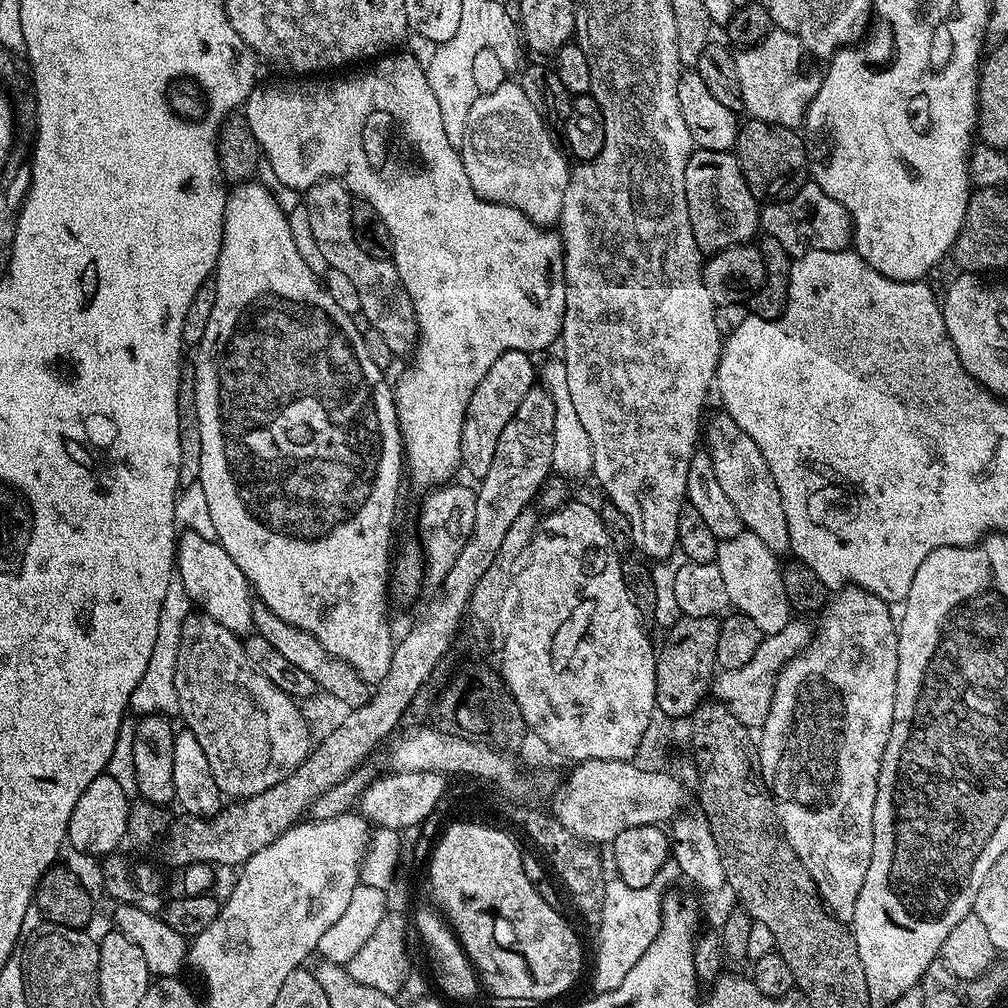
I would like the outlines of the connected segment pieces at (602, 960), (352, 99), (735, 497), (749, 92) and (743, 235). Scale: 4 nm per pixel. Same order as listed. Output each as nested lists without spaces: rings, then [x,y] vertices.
[[[669,859],[655,876],[654,882],[646,887],[626,885],[619,878],[609,879],[604,886],[603,905],[600,908],[600,921],[596,925],[598,936],[594,950],[594,972],[592,990],[606,993],[617,989],[626,978],[638,958],[649,949],[661,928],[661,906],[664,889],[670,882],[681,877],[681,868],[676,860]]]
[[[400,50],[395,54],[384,54],[379,57],[364,73],[356,72],[353,76],[332,78],[280,78],[277,84],[264,85],[257,83],[248,99],[242,105],[242,115],[254,132],[254,138],[260,147],[263,159],[268,160],[276,180],[288,188],[307,190],[318,181],[331,178],[340,181],[353,197],[371,206],[386,222],[392,235],[392,263],[398,270],[398,278],[402,278],[402,286],[406,286],[406,294],[410,294],[410,302],[414,302],[414,314],[420,327],[420,339],[416,345],[412,368],[404,368],[402,375],[394,385],[396,393],[396,421],[400,424],[400,438],[404,445],[406,470],[412,474],[416,484],[428,486],[447,485],[457,471],[461,471],[460,443],[462,442],[462,422],[468,413],[468,403],[478,390],[478,382],[486,378],[486,370],[498,362],[502,354],[510,350],[518,350],[529,354],[537,354],[543,348],[554,345],[560,339],[564,307],[566,306],[566,282],[564,281],[564,242],[559,231],[545,230],[534,223],[526,214],[505,204],[496,204],[493,200],[483,200],[470,186],[470,178],[466,178],[466,170],[462,166],[462,158],[457,145],[450,142],[446,130],[442,130],[442,110],[438,110],[438,98],[434,98],[434,90],[428,85],[428,73],[419,65],[411,53]]]
[[[723,410],[717,412],[706,424],[706,448],[714,466],[714,478],[718,486],[722,486],[722,494],[726,494],[734,510],[738,510],[738,518],[742,518],[745,529],[762,538],[771,552],[787,553],[792,547],[792,536],[788,532],[786,510],[782,510],[782,494],[778,494],[774,474],[770,474],[770,466],[766,466],[766,458],[762,450],[758,450],[756,440],[740,429],[731,414]]]
[[[773,30],[755,48],[737,51],[735,58],[743,111],[748,112],[747,115],[753,120],[799,129],[818,87],[817,81],[812,81],[804,73],[806,53],[799,38],[783,30]]]
[[[696,148],[686,162],[686,206],[690,214],[690,226],[694,234],[694,242],[700,245],[705,253],[711,254],[731,244],[746,244],[753,239],[755,232],[761,231],[761,205],[750,194],[750,186],[746,186],[746,178],[742,174],[740,164],[736,160],[735,151],[719,152]]]

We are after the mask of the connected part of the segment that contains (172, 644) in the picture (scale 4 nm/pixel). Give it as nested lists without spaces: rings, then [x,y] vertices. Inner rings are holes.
[[[173,578],[166,590],[166,598],[162,598],[162,614],[158,618],[158,638],[155,639],[154,651],[143,671],[142,681],[134,688],[129,704],[131,713],[137,716],[164,715],[170,718],[180,713],[178,694],[174,688],[174,670],[177,668],[178,645],[181,641],[182,624],[193,611],[192,600],[186,594],[186,586],[182,586],[179,578]]]

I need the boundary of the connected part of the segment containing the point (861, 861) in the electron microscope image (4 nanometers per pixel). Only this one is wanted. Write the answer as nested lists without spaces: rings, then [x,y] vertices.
[[[855,586],[837,591],[819,613],[820,628],[813,635],[808,647],[795,656],[780,671],[780,677],[770,702],[770,714],[766,714],[764,727],[758,732],[758,751],[760,769],[764,775],[764,784],[776,802],[776,816],[780,827],[788,837],[794,854],[806,866],[806,870],[816,881],[816,891],[820,893],[824,907],[841,922],[850,922],[854,918],[854,906],[858,894],[862,894],[862,882],[866,882],[866,870],[870,870],[870,858],[874,854],[874,802],[878,798],[878,774],[882,770],[882,754],[886,754],[886,742],[890,742],[890,726],[894,726],[894,698],[898,682],[898,620],[887,600],[878,598],[872,592]]]

